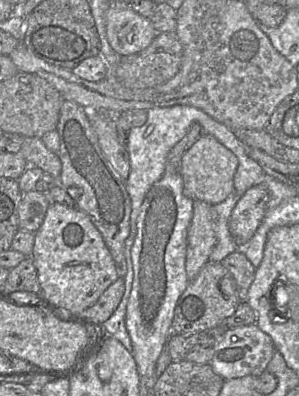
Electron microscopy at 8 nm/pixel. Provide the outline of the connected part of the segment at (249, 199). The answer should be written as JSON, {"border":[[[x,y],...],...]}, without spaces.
{"border":[[[257,184],[249,188],[237,202],[228,224],[237,249],[254,236],[264,219],[268,200],[266,188]]]}

